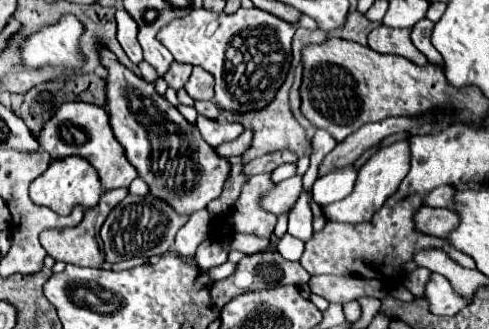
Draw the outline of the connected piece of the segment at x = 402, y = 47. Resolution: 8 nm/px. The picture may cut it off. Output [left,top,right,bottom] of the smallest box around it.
[368,25,426,65]

